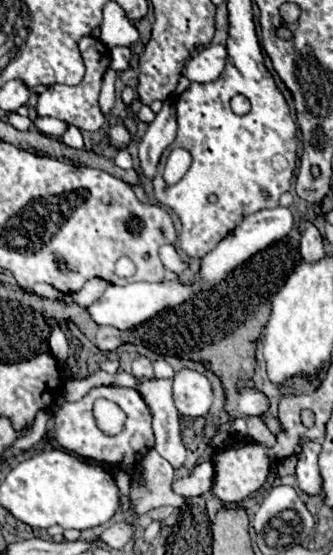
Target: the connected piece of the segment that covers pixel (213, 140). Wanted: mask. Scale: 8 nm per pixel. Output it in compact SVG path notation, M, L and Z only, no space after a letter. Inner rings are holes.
M224 69L216 81L210 83L190 83L190 87L178 97L176 119L178 119L178 135L176 141L162 153L158 173L154 179L154 195L156 199L170 207L178 219L182 221L182 233L178 237L178 247L192 259L202 259L224 235L228 235L246 215L252 215L260 209L278 207L278 199L292 185L294 169L296 169L296 123L290 117L288 103L284 95L278 91L274 79L264 75L264 79L256 79L250 75L240 75L236 69ZM242 93L250 101L250 111L246 115L236 115L230 109L230 99ZM176 147L190 151L192 165L186 175L172 187L166 187L162 171L168 159L168 153ZM208 195L216 195L216 203L208 203Z

